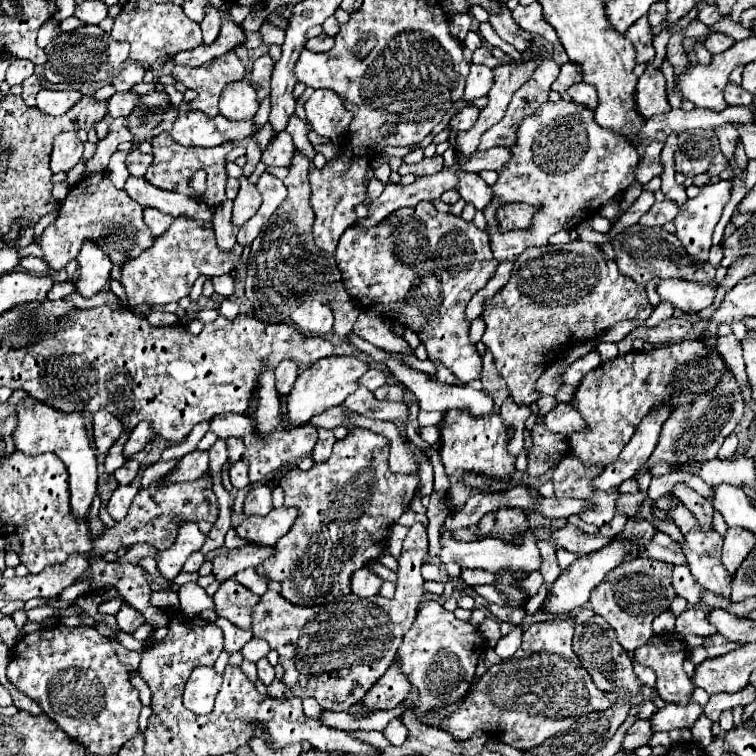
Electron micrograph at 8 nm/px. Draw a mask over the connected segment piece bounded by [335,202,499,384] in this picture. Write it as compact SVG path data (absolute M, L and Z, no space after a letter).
M431 202L417 204L415 208L401 208L391 218L385 218L375 228L351 226L343 232L335 262L341 270L347 294L359 308L371 308L391 322L399 322L411 328L427 348L429 360L441 362L449 368L461 382L471 382L479 378L481 356L475 344L469 340L469 322L465 318L465 308L475 292L479 292L495 274L499 262L493 258L489 236L475 228L475 224L465 222L453 214L437 212Z

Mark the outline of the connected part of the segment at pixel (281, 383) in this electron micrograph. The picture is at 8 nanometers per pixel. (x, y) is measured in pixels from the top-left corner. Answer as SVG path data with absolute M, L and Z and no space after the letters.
M283 360L275 368L275 380L277 380L277 394L285 396L291 392L295 378L299 376L299 366L293 360Z

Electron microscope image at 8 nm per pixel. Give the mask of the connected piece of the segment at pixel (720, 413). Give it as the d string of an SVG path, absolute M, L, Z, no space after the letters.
M733 374L723 376L723 384L719 384L719 388L715 388L715 392L707 392L707 396L699 396L699 400L695 400L695 404L691 404L691 408L679 408L679 412L671 412L671 416L663 424L659 444L653 450L647 464L643 466L641 474L649 476L649 470L661 460L681 464L681 462L693 462L693 460L703 462L703 460L717 458L717 452L719 452L723 440L741 422L743 408L745 408L745 402L743 402L741 384L737 382L737 378Z

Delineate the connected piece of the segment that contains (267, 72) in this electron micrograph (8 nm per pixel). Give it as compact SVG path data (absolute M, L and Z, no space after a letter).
M261 56L253 62L253 72L251 72L251 84L257 90L257 98L263 100L269 94L269 82L271 82L271 72L273 72L275 62L271 56Z

